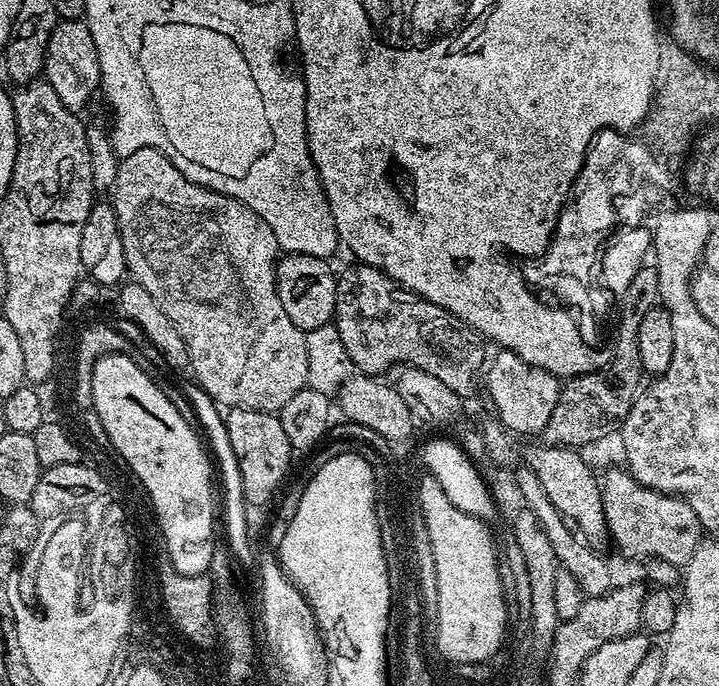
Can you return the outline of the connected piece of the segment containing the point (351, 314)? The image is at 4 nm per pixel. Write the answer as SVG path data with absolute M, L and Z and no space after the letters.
M355 267L346 269L344 273L341 271L336 277L336 315L334 317L338 335L342 338L342 346L346 346L346 354L350 354L353 365L361 373L375 377L384 374L380 372L386 371L387 368L395 369L397 366L426 370L426 374L437 374L438 370L444 370L444 360L440 360L440 356L432 356L432 352L428 352L428 348L420 344L420 336L416 336L412 324L407 324L404 316L400 316L400 308L392 304L392 296L388 296L388 277L377 268Z

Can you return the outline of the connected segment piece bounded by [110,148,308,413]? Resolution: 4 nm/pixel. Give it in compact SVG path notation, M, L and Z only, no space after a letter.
M153 148L134 150L134 154L125 156L119 161L117 177L114 178L110 187L111 194L110 203L118 218L122 250L128 267L127 275L135 283L146 286L146 290L150 290L150 294L154 294L154 302L158 302L158 306L162 306L166 318L170 318L170 322L174 322L178 334L182 334L182 342L186 342L186 350L188 351L190 372L193 372L192 376L195 382L225 409L249 408L259 412L279 413L280 408L286 406L286 402L290 402L290 398L294 398L294 394L298 394L298 390L306 387L308 371L306 370L306 334L301 328L294 326L294 322L290 322L290 317L286 314L276 293L278 245L274 238L274 230L270 230L270 226L266 226L266 222L262 222L262 218L258 218L258 214L254 214L254 210L250 210L250 206L246 206L221 192L203 188L201 184L195 184L194 181L185 178L176 169L174 162L170 158L166 158L164 152Z

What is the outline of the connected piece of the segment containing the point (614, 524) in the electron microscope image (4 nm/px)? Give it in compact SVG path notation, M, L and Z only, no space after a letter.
M612 468L602 476L600 486L608 535L614 544L616 540L617 550L628 556L653 556L654 559L665 560L668 564L685 565L701 540L700 525L695 522L676 524L677 497L642 486L631 472L620 468Z

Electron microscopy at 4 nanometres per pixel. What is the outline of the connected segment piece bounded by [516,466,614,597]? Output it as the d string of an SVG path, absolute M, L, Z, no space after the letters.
M521 466L517 470L516 488L520 491L521 498L528 503L525 504L527 511L535 512L542 530L546 530L546 538L550 538L550 546L554 546L559 567L574 574L578 586L582 586L585 597L601 596L603 592L613 587L612 572L608 569L607 562L600 557L601 553L578 538L577 533L570 527L569 521L552 505L550 498L546 498L546 490L542 490L542 482L538 482L538 476L534 474L532 468Z

